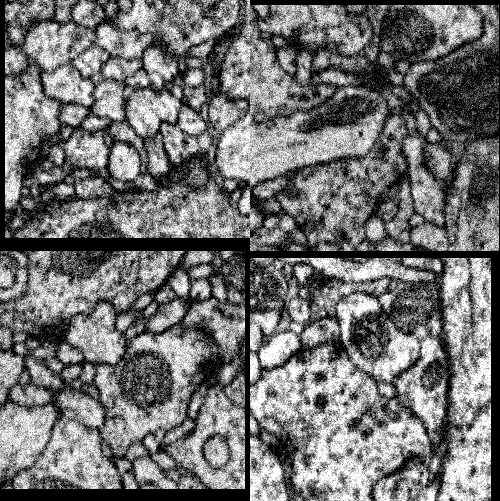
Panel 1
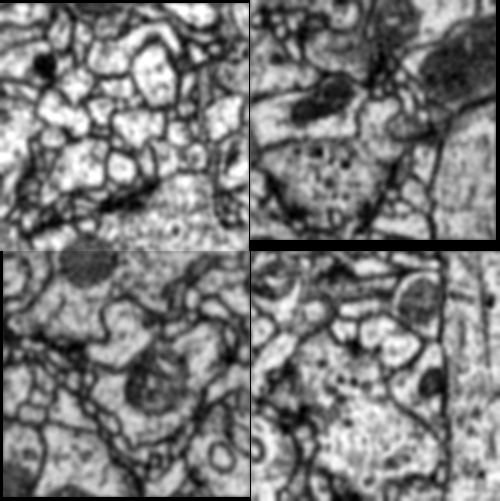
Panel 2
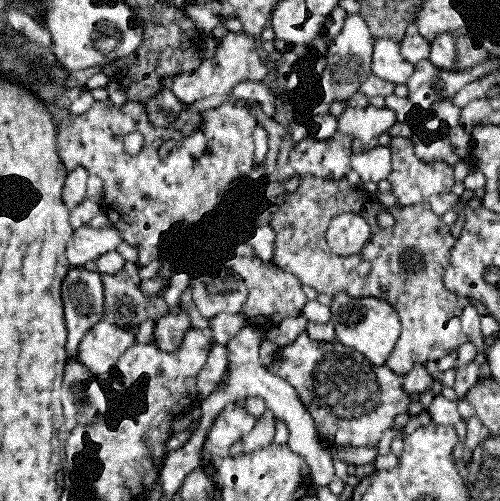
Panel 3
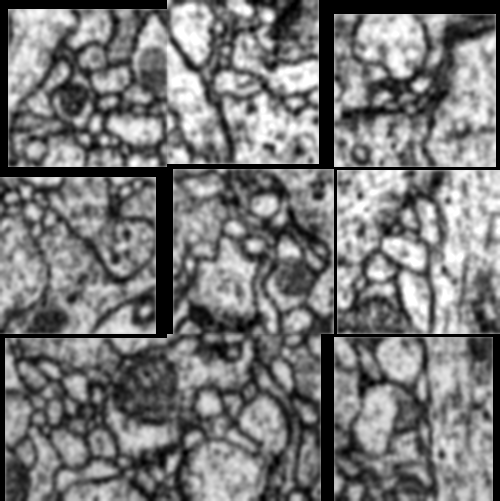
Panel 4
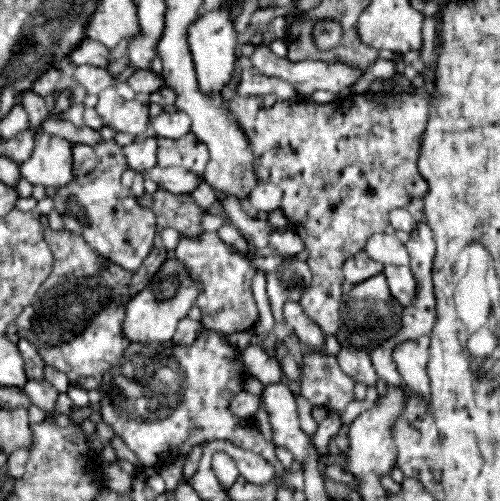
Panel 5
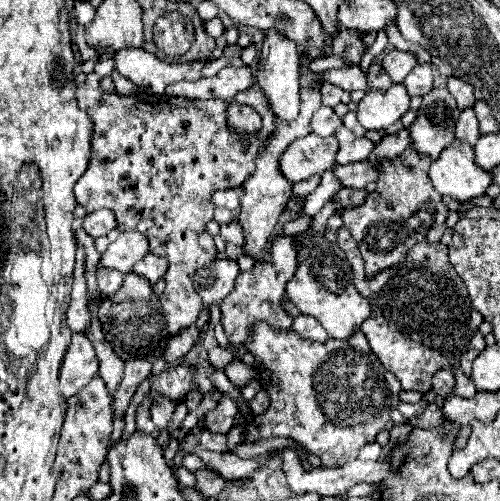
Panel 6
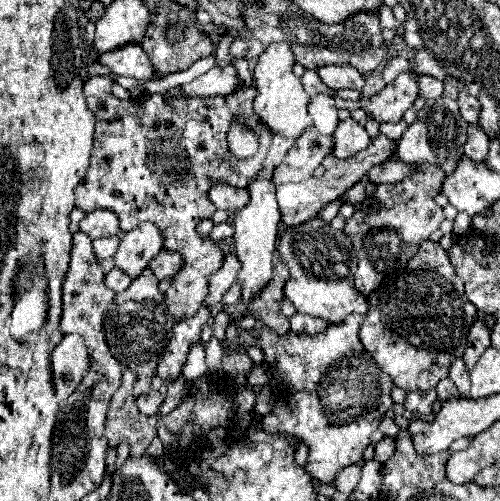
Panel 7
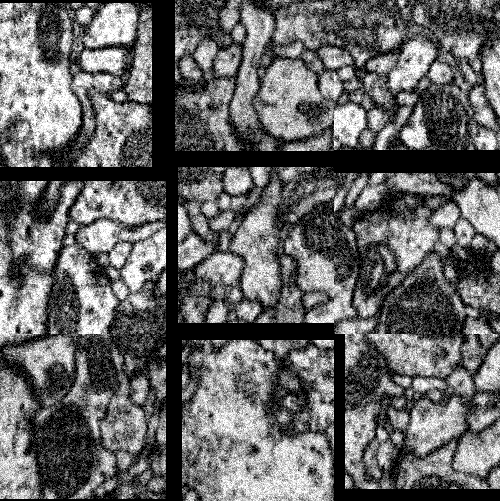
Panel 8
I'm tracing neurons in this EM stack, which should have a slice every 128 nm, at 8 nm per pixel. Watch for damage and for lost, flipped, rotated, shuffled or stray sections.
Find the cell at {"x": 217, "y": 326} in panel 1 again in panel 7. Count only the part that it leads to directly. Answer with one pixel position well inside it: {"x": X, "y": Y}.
{"x": 187, "y": 331}

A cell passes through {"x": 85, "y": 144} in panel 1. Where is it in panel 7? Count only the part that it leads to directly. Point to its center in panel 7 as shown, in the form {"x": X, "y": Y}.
{"x": 387, "y": 231}

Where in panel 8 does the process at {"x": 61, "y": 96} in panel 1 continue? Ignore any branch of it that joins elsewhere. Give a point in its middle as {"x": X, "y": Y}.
{"x": 490, "y": 210}

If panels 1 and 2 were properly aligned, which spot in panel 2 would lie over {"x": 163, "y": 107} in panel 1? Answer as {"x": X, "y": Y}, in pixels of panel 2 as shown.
{"x": 157, "y": 123}

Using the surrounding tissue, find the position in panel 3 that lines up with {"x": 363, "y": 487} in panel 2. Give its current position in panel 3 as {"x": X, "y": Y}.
{"x": 136, "y": 487}

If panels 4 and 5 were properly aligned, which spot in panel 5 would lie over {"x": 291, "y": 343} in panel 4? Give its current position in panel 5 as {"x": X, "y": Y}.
{"x": 304, "y": 344}

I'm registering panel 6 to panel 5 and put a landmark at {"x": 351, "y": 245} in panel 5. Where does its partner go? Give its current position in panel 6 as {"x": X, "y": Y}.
{"x": 148, "y": 245}

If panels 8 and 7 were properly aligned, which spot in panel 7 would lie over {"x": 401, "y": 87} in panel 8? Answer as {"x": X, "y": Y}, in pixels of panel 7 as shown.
{"x": 401, "y": 104}

